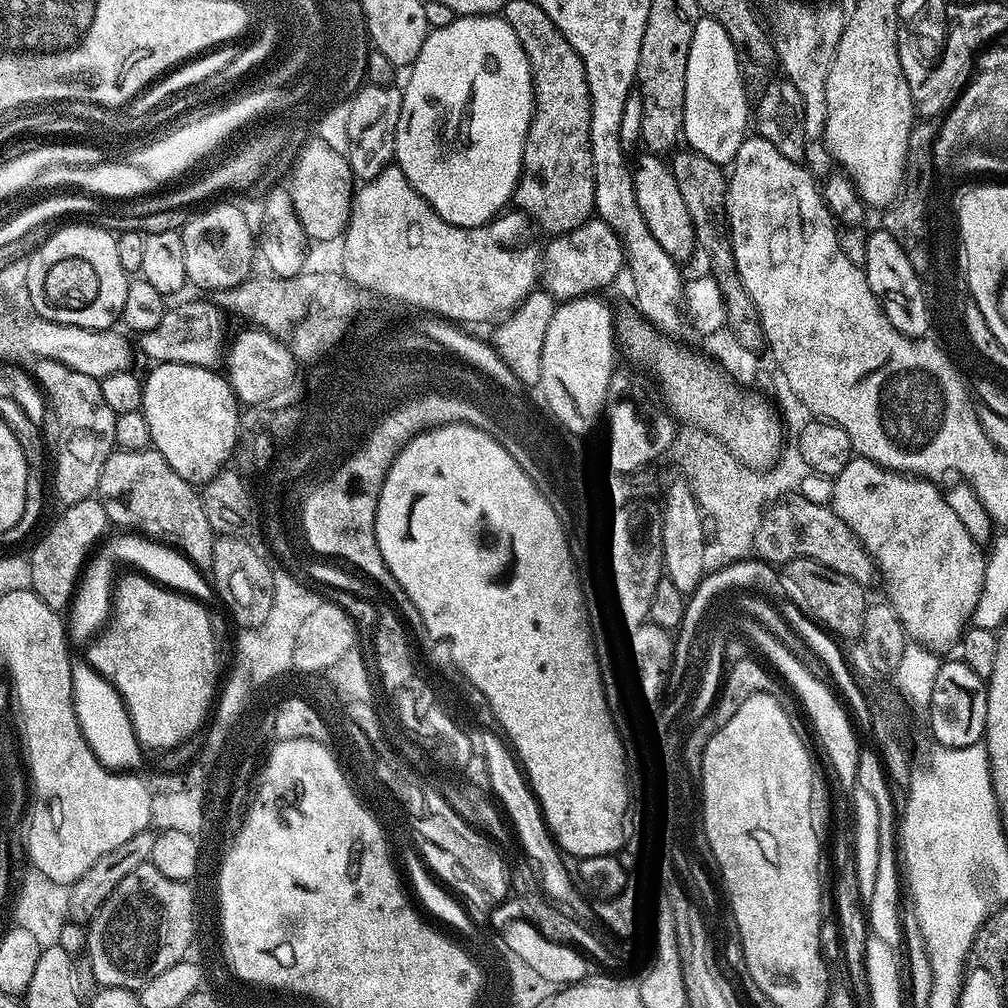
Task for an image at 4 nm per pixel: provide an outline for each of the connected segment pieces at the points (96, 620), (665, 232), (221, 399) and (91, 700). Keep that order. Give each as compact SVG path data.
M120 532L118 534L120 535L116 538L112 540L110 538L107 541L107 544L109 543L108 550L99 549L92 554L77 579L72 601L66 612L66 634L69 641L75 645L76 643L83 645L95 637L111 615L112 590L110 585L112 577L110 578L110 568L114 564L114 559L136 567L133 569L157 584L169 587L171 590L189 596L200 603L208 604L213 601L214 589L211 583L201 572L201 569L193 566L181 552L141 533Z
M644 154L631 169L632 184L636 187L638 210L642 210L642 218L646 218L646 226L650 226L650 234L658 238L658 246L666 250L677 262L683 262L692 251L697 251L696 231L690 218L690 210L686 210L686 202L682 202L682 194L676 185L671 167L664 164L657 155Z
M157 363L154 368L144 380L142 409L146 426L150 426L151 447L170 462L174 474L182 474L194 486L203 486L233 459L241 405L219 371L189 364Z
M80 660L72 664L71 688L80 729L100 764L112 771L135 771L144 752L133 730L128 708L117 689L90 664L80 663Z

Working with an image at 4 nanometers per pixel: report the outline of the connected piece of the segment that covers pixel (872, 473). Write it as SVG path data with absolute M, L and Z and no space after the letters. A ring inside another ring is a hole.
M854 458L834 477L830 507L860 540L879 579L884 579L887 603L898 614L909 641L944 654L947 648L959 645L964 629L973 623L975 607L983 594L987 559L985 549L970 538L958 514L950 510L944 492L936 488L931 480L890 472L873 460Z

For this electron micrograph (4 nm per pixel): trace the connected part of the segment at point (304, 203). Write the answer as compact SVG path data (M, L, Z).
M318 138L308 152L304 152L304 164L298 166L292 164L292 184L290 191L294 202L296 213L304 226L309 241L329 242L333 237L345 233L348 220L352 217L352 202L354 199L353 172L348 164L347 155L342 152L336 156L335 152L328 152L324 148L322 138Z

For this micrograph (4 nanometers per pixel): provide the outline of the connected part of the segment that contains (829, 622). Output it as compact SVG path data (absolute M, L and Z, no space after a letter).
M793 560L779 569L779 576L784 587L784 596L792 599L801 613L807 614L817 624L837 637L859 637L864 631L864 619L868 609L869 597L864 597L865 585L854 582L846 574L838 574L838 570L830 570L817 560Z

